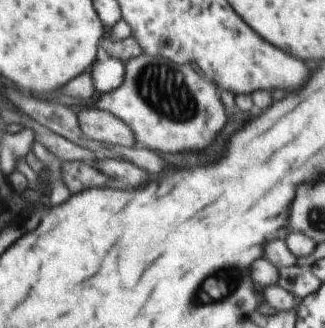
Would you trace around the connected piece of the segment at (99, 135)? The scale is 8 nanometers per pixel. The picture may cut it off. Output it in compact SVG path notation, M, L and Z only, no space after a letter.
M85 109L78 113L78 119L83 132L94 141L122 147L141 146L135 131L108 110Z

